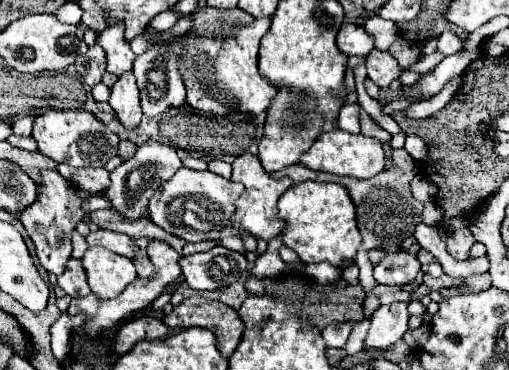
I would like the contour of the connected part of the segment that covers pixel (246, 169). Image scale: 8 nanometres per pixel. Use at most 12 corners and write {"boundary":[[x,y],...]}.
{"boundary":[[252,153],[232,163],[246,191],[232,225],[270,241],[286,227],[278,199],[292,185],[272,179]]}

